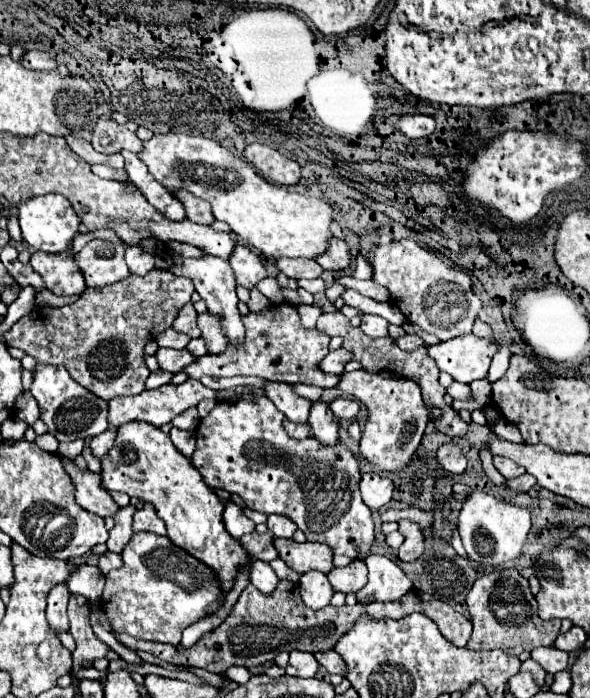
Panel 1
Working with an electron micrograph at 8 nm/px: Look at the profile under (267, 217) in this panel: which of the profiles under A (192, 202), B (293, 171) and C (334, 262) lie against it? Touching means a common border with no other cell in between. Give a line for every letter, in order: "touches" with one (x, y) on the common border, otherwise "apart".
A: touches (197, 197)
B: touches (270, 181)
C: touches (327, 249)

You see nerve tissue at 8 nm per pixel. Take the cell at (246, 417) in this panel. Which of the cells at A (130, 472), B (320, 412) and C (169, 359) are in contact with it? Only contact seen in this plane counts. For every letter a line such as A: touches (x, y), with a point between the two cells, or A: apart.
A: touches (201, 474)
B: touches (324, 442)
C: apart

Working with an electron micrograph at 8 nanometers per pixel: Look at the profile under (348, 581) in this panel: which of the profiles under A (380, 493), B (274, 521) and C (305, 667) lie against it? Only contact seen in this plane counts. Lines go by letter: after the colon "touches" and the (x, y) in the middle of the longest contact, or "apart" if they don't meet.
A: apart
B: apart
C: apart

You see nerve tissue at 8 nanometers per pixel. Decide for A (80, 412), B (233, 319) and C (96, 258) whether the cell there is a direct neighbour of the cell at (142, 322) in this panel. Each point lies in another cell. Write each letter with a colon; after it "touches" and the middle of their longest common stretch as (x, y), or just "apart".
A: touches (74, 379)
B: touches (183, 276)
C: touches (108, 284)

